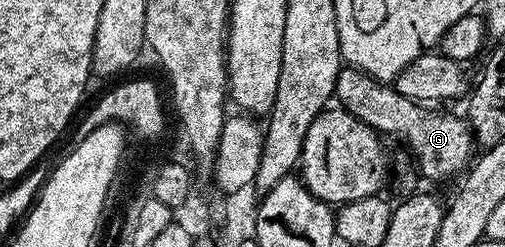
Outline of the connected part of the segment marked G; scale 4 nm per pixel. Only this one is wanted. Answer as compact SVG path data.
M350 65L342 66L335 82L334 98L345 111L369 124L380 134L399 135L408 145L417 165L420 176L429 179L445 179L458 176L472 160L475 150L474 135L470 124L459 114L443 113L424 104L403 97L394 86L381 83L371 75Z

